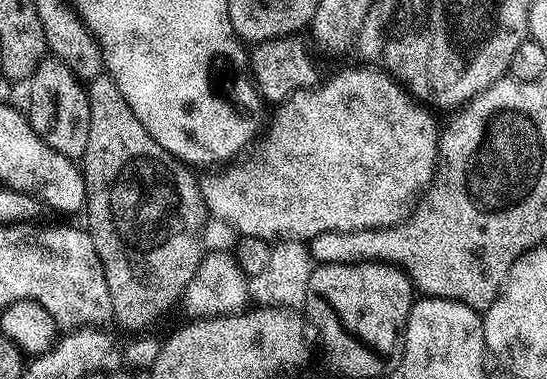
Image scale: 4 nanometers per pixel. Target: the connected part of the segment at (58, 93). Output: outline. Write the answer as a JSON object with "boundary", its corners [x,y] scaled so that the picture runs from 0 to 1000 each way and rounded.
{"boundary":[[[82,153],[62,182],[49,222],[48,303],[59,340],[71,354],[77,375],[106,396],[106,406],[126,412],[135,427],[144,425],[157,396],[157,364],[165,364],[165,269],[148,214],[113,161]]]}

